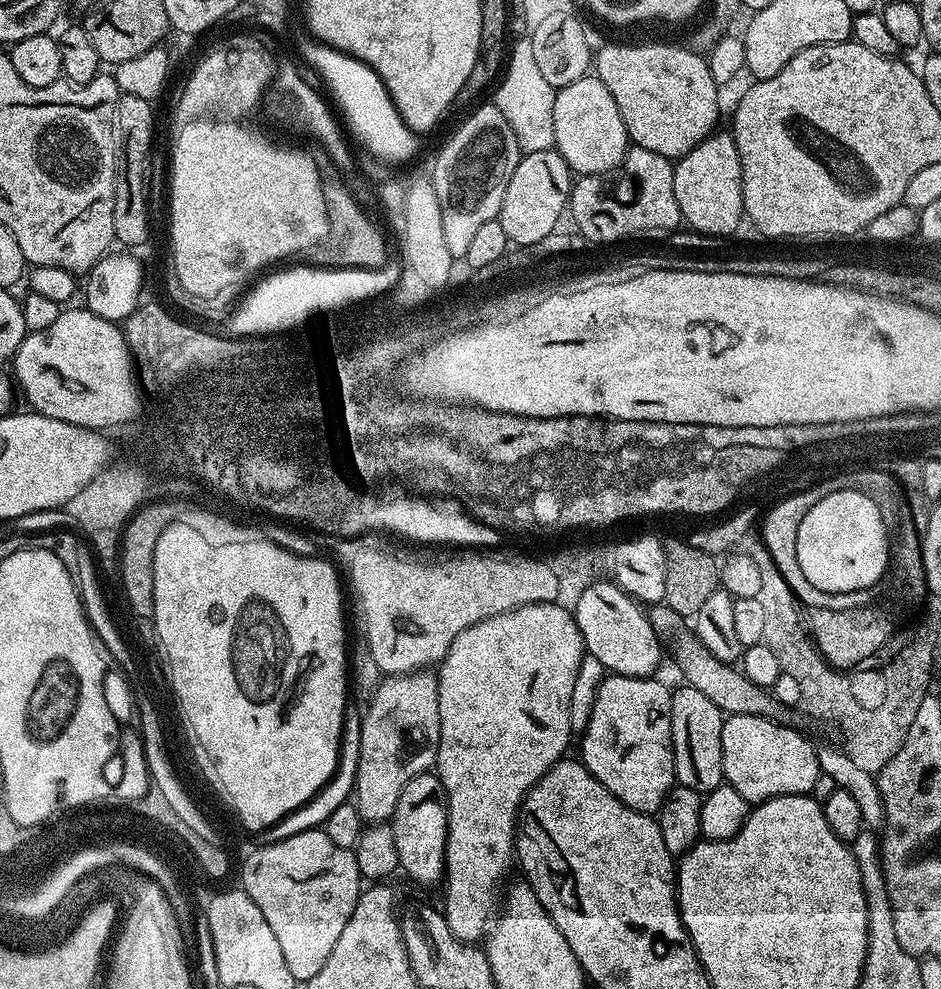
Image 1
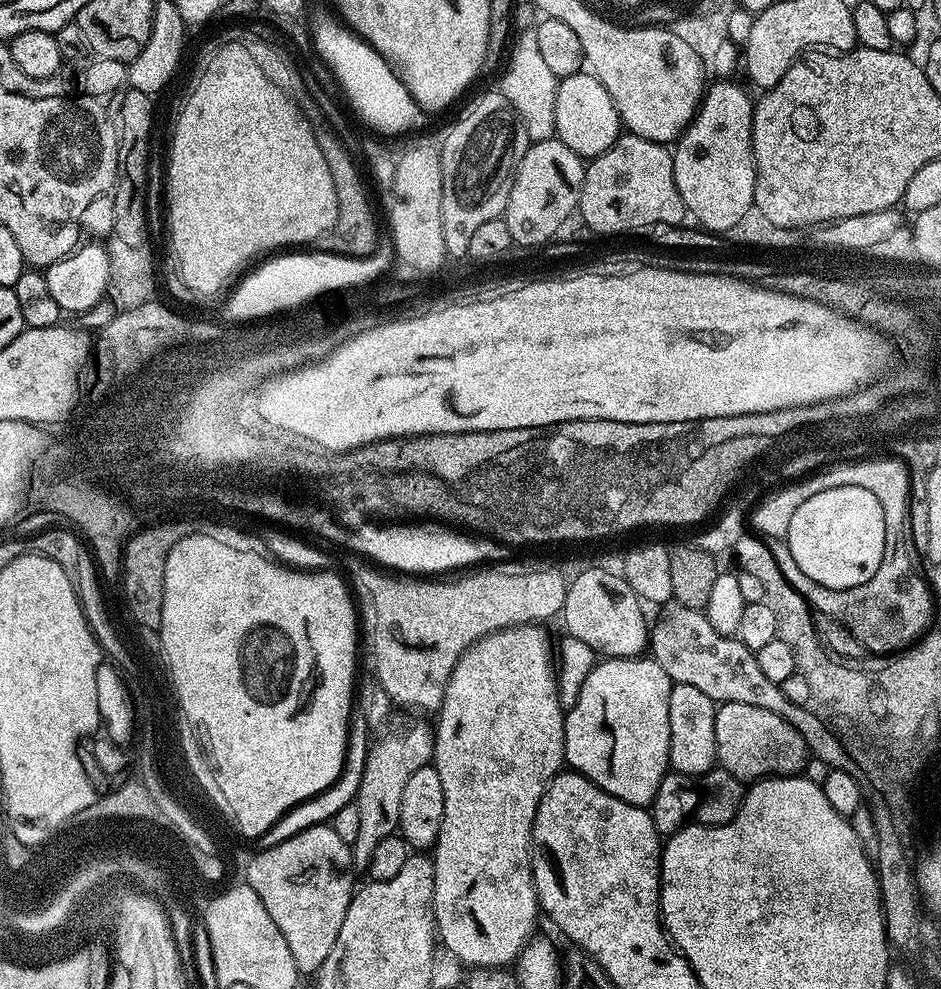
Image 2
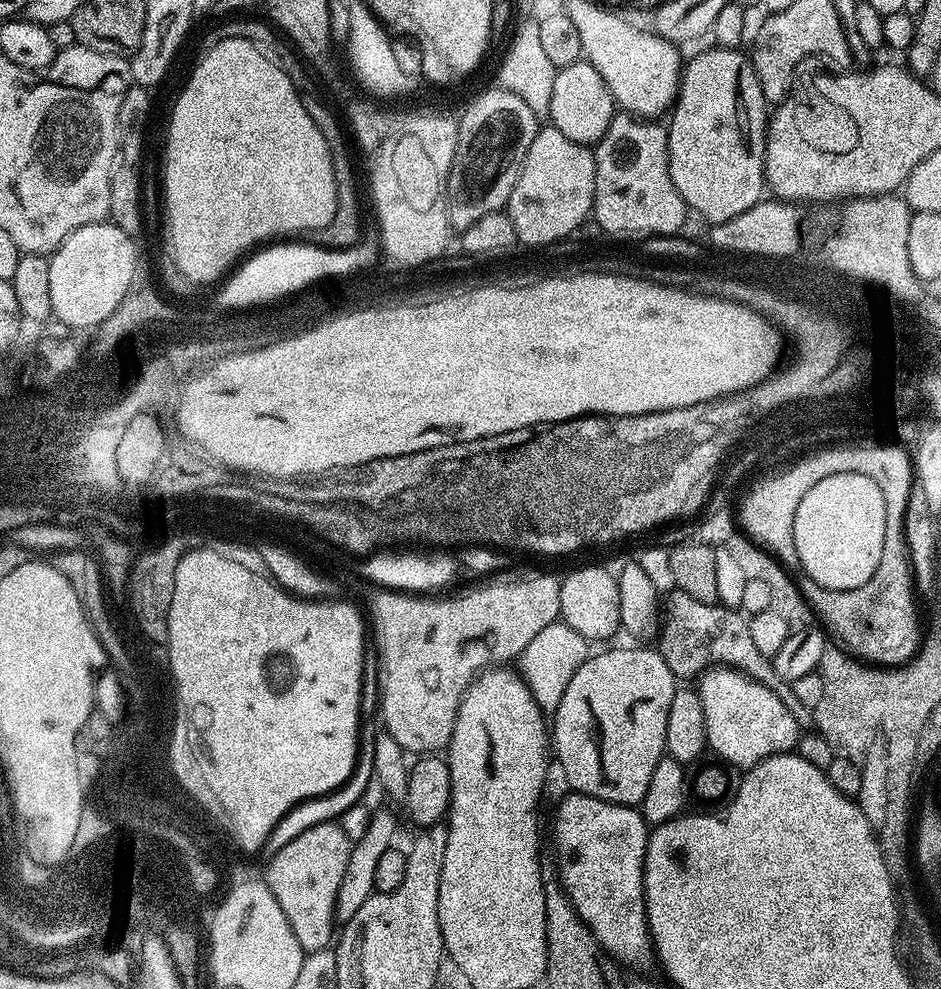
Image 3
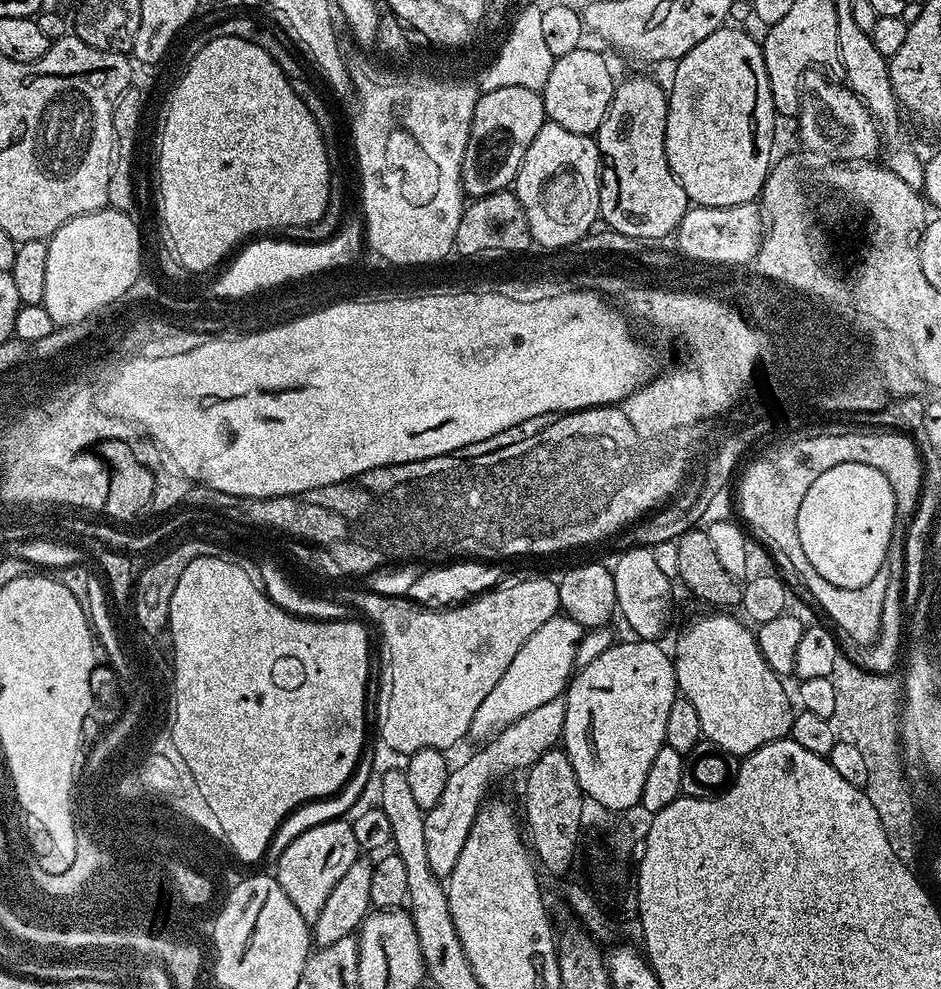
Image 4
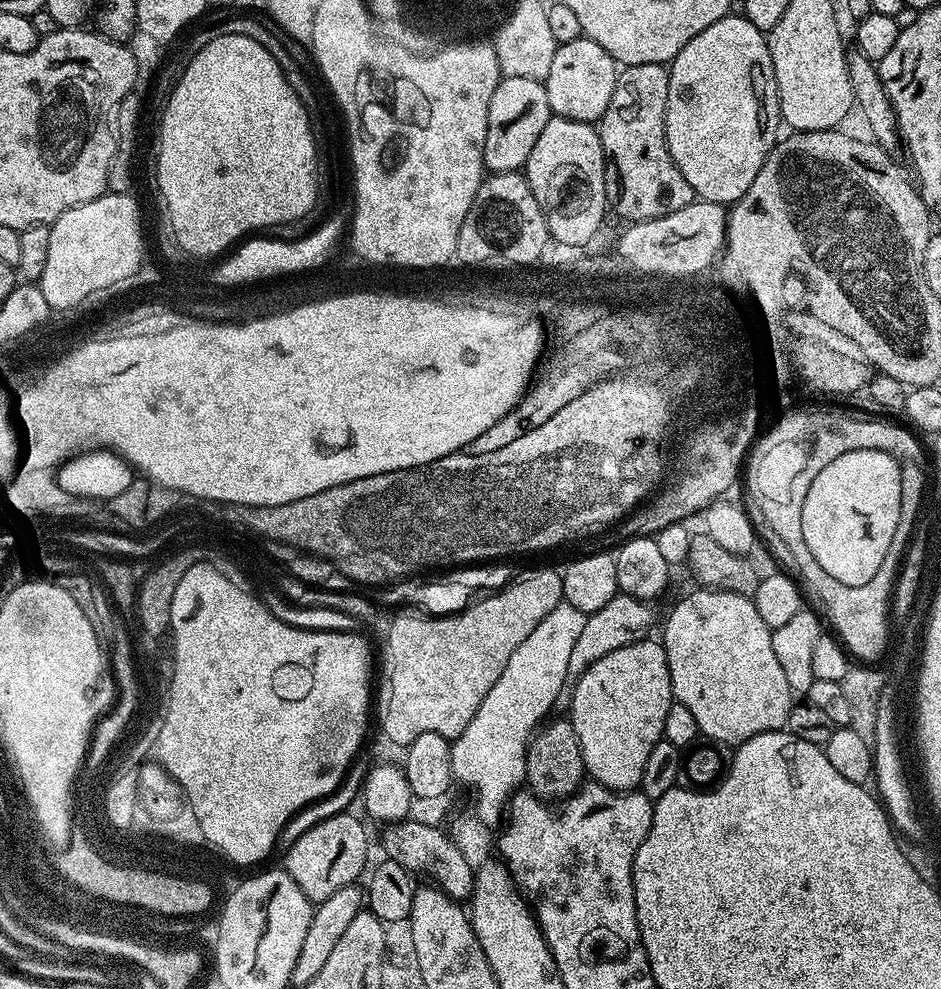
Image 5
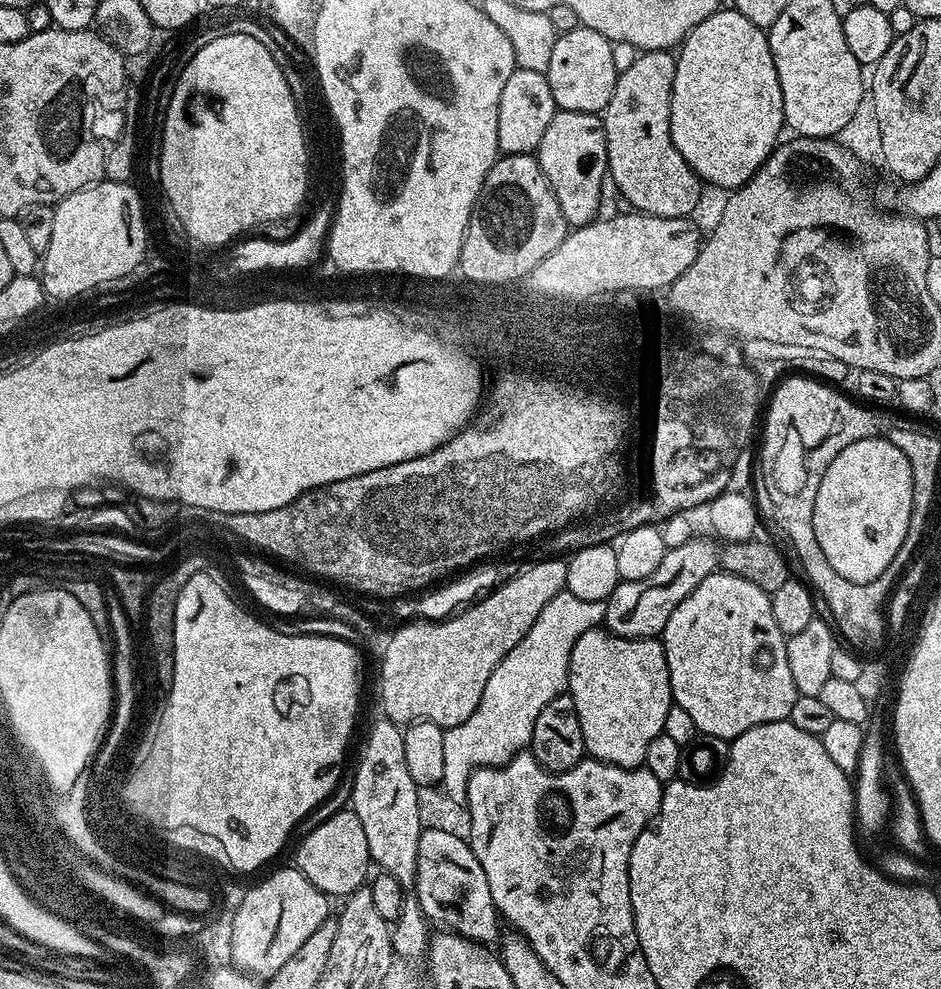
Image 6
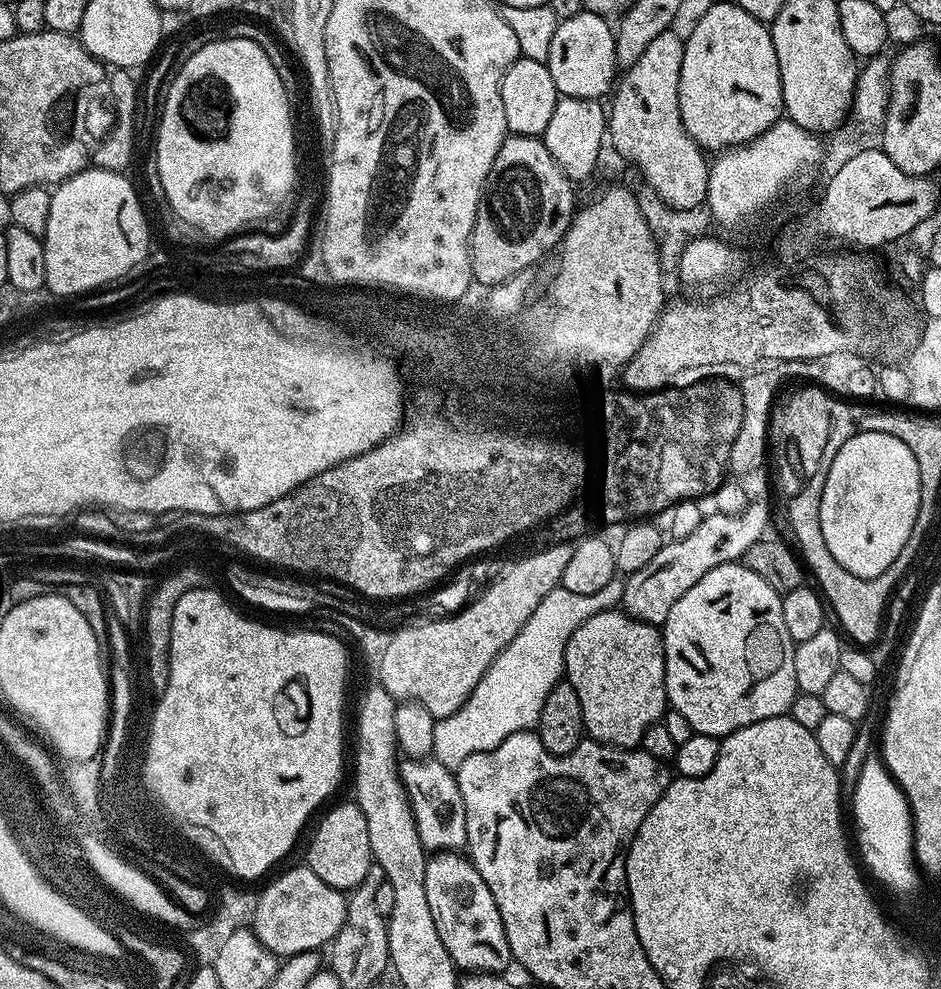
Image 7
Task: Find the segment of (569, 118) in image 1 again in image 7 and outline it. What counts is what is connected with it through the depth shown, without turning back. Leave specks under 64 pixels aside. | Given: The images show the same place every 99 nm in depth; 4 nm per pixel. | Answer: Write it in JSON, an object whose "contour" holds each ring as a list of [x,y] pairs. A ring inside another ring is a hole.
{"contour":[[[579,11],[565,20],[563,17],[557,23],[546,63],[550,78],[554,78],[554,86],[560,96],[600,100],[613,91],[614,81],[618,76],[616,33],[605,17],[596,12]]]}

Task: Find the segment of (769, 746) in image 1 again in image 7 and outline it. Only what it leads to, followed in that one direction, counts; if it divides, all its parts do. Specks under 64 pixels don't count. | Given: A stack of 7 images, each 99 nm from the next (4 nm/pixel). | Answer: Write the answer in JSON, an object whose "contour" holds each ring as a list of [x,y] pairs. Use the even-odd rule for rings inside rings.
{"contour":[[[743,562],[719,564],[714,566],[714,570],[702,574],[702,578],[698,578],[698,582],[694,582],[694,586],[690,586],[690,590],[686,590],[686,594],[682,594],[678,602],[674,602],[673,608],[670,609],[670,618],[666,618],[666,622],[662,625],[662,635],[664,637],[664,661],[666,662],[664,689],[668,695],[668,703],[671,711],[682,714],[682,718],[690,722],[693,733],[701,732],[707,736],[723,738],[746,726],[754,726],[754,722],[785,715],[797,696],[798,689],[794,678],[796,644],[790,638],[790,634],[786,634],[786,622],[782,622],[781,593],[776,592],[774,586],[766,582],[766,578],[758,578],[758,574],[754,574],[754,570],[747,568]]]}

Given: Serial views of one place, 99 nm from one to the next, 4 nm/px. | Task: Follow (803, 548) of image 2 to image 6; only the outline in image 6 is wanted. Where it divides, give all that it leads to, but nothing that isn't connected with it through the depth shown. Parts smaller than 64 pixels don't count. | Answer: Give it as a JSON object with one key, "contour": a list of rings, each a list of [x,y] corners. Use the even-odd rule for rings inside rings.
{"contour":[[[887,438],[859,440],[846,446],[846,450],[826,466],[826,474],[822,474],[822,482],[814,498],[814,538],[818,538],[818,546],[822,546],[822,554],[826,554],[830,566],[847,583],[869,584],[882,574],[882,570],[886,570],[886,566],[890,566],[894,554],[902,550],[910,530],[913,502],[914,482],[906,454],[902,454],[902,450]]]}

